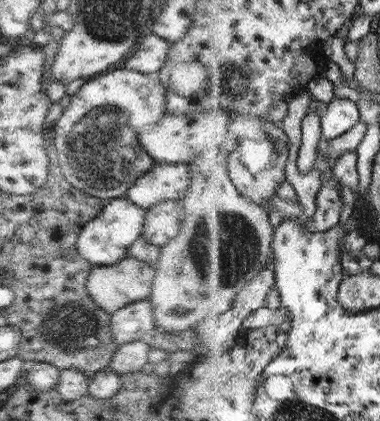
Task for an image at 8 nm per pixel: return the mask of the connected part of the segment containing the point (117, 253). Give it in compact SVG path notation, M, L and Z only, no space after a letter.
M126 196L118 197L104 204L104 210L90 220L76 242L77 252L91 265L113 265L128 254L128 248L140 238L146 223L146 210L132 203Z

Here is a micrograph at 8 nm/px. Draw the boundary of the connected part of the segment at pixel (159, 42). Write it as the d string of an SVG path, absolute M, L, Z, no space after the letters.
M154 32L139 43L136 52L127 58L124 67L144 73L158 72L166 60L171 43Z

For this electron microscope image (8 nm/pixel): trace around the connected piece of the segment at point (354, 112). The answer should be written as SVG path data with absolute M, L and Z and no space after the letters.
M335 99L329 103L327 113L322 118L322 136L326 140L344 136L361 122L360 106L350 99Z

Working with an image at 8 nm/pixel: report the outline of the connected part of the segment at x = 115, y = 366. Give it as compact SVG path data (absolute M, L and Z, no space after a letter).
M138 338L132 342L121 344L111 358L110 367L119 375L142 371L144 364L148 362L150 350L151 347L146 339Z

